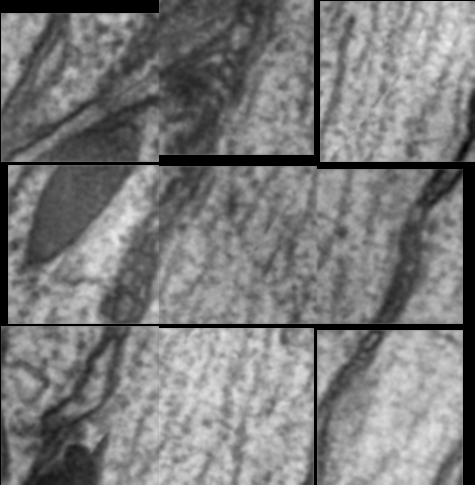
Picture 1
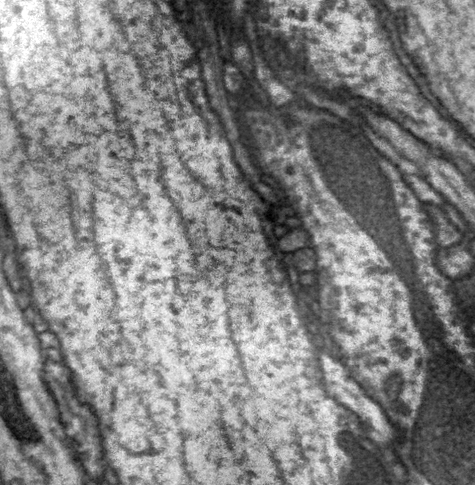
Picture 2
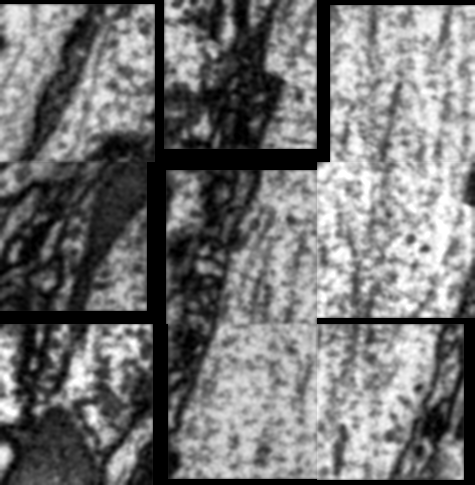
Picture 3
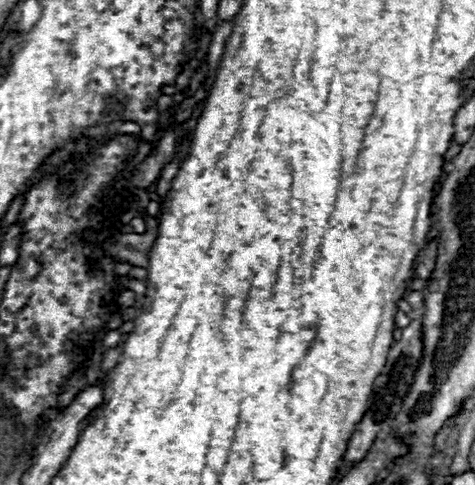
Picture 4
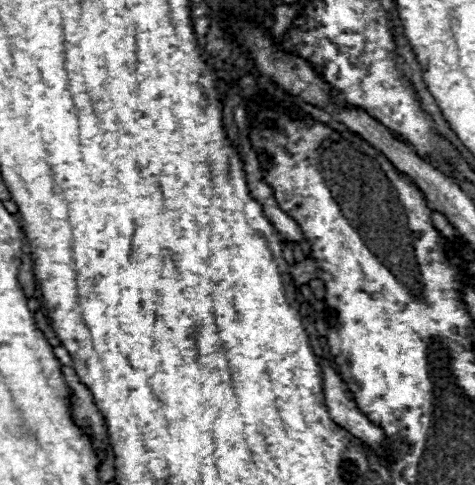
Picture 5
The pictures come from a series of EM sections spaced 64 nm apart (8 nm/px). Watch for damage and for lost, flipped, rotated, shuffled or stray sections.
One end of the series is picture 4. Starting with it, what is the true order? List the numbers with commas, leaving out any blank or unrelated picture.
4, 3, 2, 5, 1

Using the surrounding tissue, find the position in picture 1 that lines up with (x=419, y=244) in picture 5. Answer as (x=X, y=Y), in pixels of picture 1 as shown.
(x=26, y=228)

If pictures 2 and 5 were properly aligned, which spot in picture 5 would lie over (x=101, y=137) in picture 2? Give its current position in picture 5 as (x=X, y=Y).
(x=121, y=156)

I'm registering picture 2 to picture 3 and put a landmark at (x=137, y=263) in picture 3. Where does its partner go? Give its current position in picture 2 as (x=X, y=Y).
(x=350, y=252)

